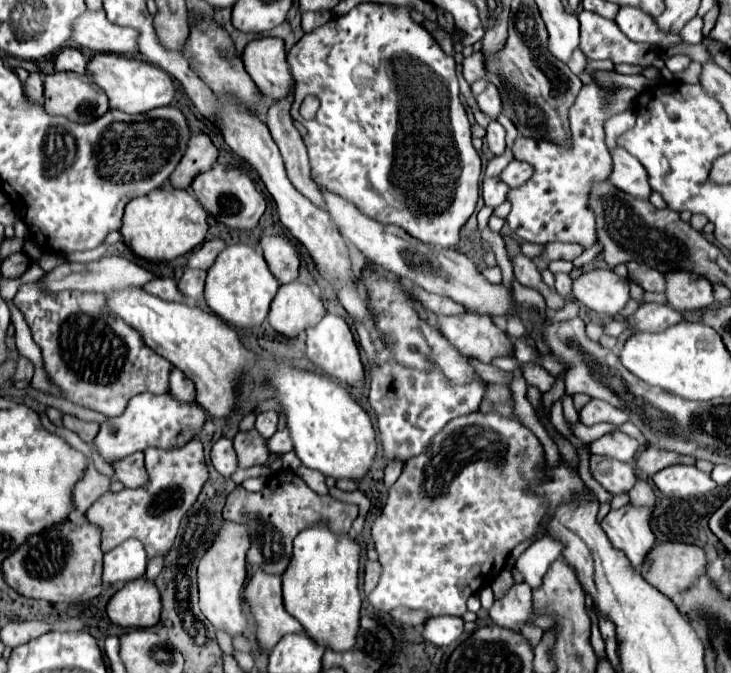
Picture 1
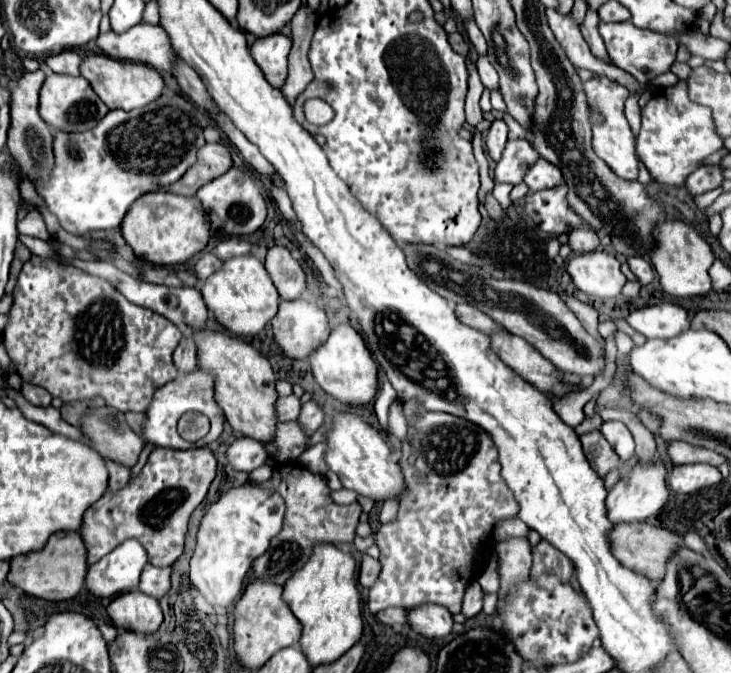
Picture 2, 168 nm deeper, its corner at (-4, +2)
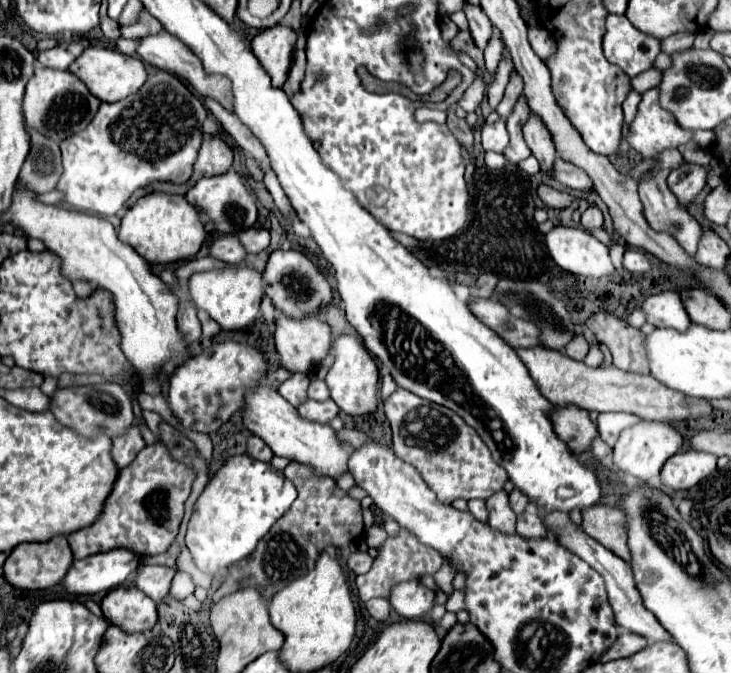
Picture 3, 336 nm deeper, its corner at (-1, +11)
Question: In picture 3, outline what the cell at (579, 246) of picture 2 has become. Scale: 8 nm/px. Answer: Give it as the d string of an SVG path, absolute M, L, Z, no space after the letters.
M589 206L581 214L581 226L583 228L601 228L603 226L603 212L597 206Z

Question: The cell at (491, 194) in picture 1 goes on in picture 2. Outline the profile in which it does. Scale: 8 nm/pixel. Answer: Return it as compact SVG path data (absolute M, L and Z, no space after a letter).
M528 139L508 141L508 145L502 153L502 159L496 165L494 181L510 183L510 185L522 183L524 173L528 171L530 165L534 165L536 159L538 159L538 153L532 149Z

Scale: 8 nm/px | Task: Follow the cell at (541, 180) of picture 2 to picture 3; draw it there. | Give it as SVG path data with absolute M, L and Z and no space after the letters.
M557 158L555 166L553 166L553 174L555 174L555 178L557 178L561 184L565 184L565 186L569 186L569 188L573 188L573 190L589 192L589 190L593 188L593 182L589 180L589 176L587 176L581 168L577 168L577 166L573 166L573 164L567 164L567 162L563 162L561 158Z

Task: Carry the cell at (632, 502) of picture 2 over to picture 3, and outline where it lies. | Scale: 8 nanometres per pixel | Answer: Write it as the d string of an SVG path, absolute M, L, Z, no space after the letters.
M641 420L635 426L629 426L621 432L615 448L613 448L613 468L625 472L631 480L639 480L643 484L653 484L659 478L661 466L665 460L679 452L683 446L683 436L667 422L647 422Z

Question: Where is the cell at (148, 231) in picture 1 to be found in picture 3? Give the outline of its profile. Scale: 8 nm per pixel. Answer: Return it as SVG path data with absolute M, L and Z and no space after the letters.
M153 192L143 196L123 214L117 236L137 250L149 264L175 264L177 260L189 260L199 252L205 240L205 228L199 220L199 212L185 200L185 196Z

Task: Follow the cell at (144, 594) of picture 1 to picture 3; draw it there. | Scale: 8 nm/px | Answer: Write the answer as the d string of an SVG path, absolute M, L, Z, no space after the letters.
M119 586L111 590L103 602L101 610L105 620L117 624L125 632L145 632L157 622L157 606L135 586Z

